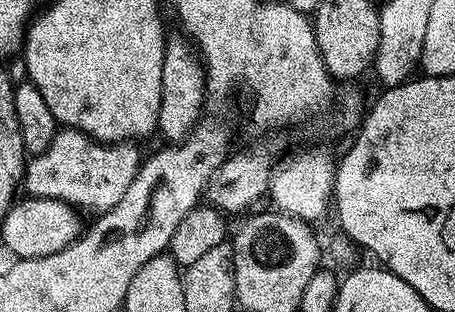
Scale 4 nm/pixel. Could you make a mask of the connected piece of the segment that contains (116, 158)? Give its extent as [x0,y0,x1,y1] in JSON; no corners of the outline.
[22,127,142,213]

